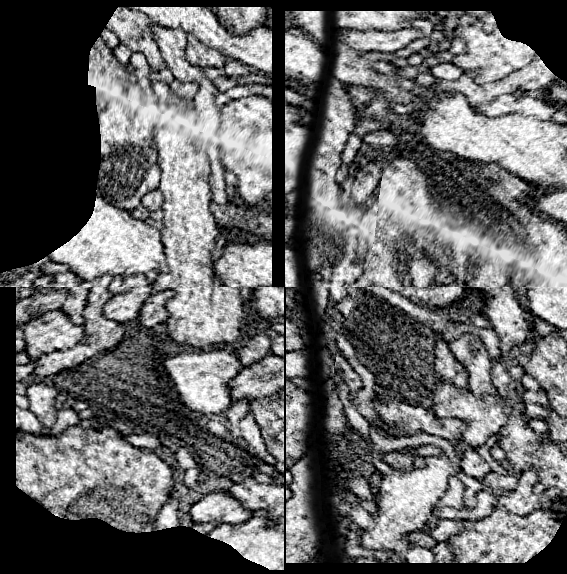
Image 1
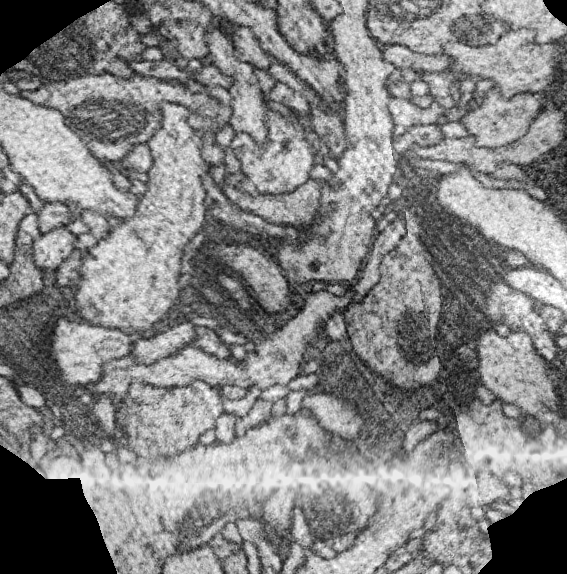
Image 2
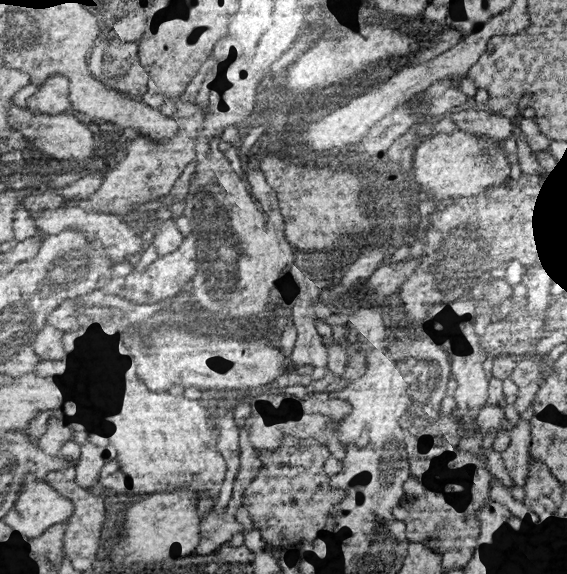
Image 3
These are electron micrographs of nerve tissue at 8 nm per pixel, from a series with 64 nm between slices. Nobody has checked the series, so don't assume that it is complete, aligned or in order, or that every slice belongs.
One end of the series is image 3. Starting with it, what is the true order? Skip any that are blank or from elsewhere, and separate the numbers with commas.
3, 2, 1

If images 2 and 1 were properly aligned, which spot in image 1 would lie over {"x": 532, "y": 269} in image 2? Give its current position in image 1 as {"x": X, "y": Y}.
{"x": 549, "y": 191}

